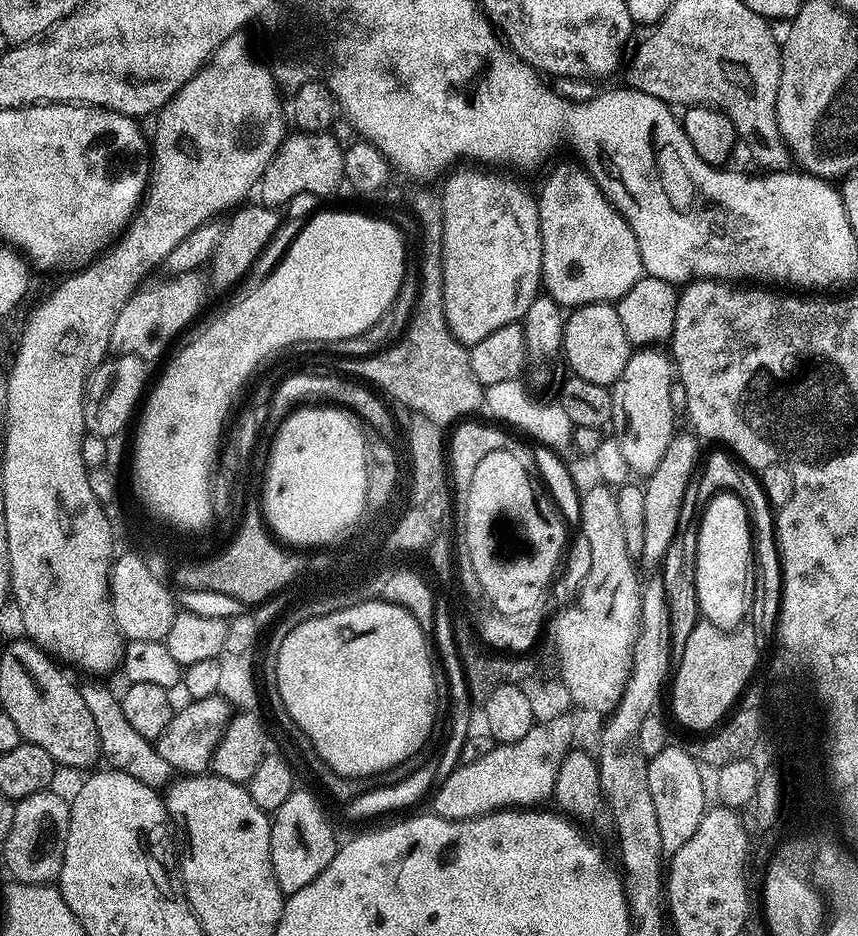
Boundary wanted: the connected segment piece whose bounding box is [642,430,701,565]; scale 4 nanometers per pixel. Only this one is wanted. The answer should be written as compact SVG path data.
M677 431L670 438L670 446L666 446L666 454L662 454L662 462L658 462L658 470L651 472L643 481L644 515L646 539L642 544L643 563L659 565L669 555L673 547L672 539L682 525L682 498L686 498L686 486L697 475L696 463L700 460L700 444L695 431Z

